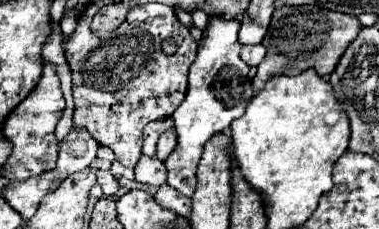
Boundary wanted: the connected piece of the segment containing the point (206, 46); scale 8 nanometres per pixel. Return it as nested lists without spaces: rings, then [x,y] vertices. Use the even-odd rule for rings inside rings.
[[[210,16],[208,28],[200,40],[198,56],[190,66],[190,88],[186,92],[186,100],[174,112],[174,128],[178,132],[178,146],[166,158],[168,184],[182,192],[184,196],[192,196],[196,188],[196,166],[202,156],[204,144],[210,136],[226,130],[234,118],[240,118],[246,110],[246,104],[252,100],[252,84],[248,76],[248,64],[240,60],[238,42],[238,20],[224,20],[222,16]]]

